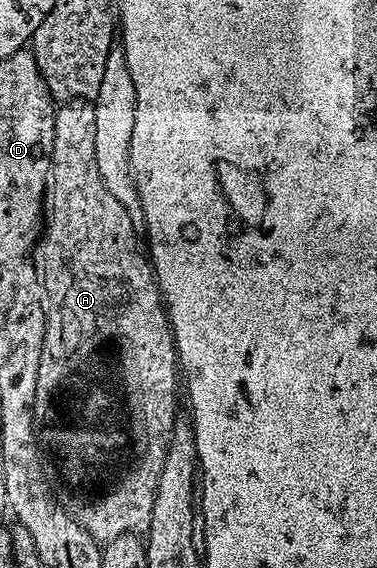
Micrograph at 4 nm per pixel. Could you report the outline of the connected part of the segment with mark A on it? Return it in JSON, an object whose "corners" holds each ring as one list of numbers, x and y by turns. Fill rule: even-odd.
{"corners":[[88,99,63,102,57,108,54,119,54,147,52,148,52,166,44,188,44,211,42,214,42,232,38,238,38,268,44,286,44,295,50,308,47,310,48,322,44,336,44,350,38,367,38,387,36,388,36,424,38,441,41,446,49,445,52,466,46,469,46,477,58,498,60,506,68,512,73,521,82,526,98,543,106,543,123,533,139,534,147,530,150,515,154,511,154,499,158,491,158,479,166,463,166,453,178,419,176,413,176,385,178,389,178,362,176,360,176,339,172,336,172,325,168,321,168,311,164,308,156,274,152,271,151,260,142,248,131,222,131,217,102,181,98,171,94,149,95,106]]}

